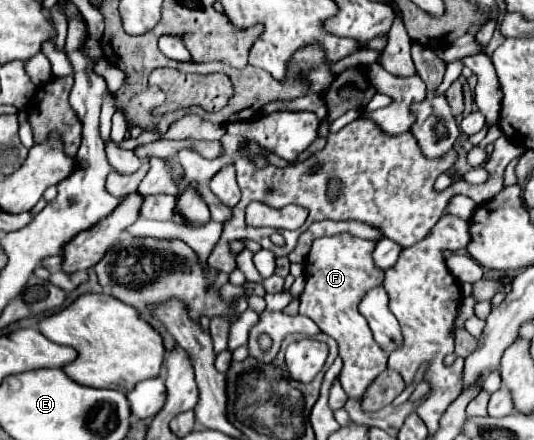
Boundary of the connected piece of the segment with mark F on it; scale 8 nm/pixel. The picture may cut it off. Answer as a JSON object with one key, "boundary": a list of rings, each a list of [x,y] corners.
{"boundary":[[[338,233],[330,237],[318,237],[304,263],[306,287],[300,295],[300,313],[310,317],[322,333],[332,337],[340,347],[340,357],[344,361],[340,371],[342,389],[350,397],[362,397],[370,381],[386,369],[386,355],[374,343],[366,317],[358,311],[358,305],[366,291],[380,287],[384,281],[384,271],[376,267],[372,251],[376,241],[356,237],[352,233]]]}

